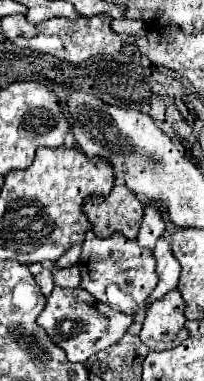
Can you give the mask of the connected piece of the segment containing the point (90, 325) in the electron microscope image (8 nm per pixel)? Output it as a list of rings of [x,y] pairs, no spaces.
[[[55,286],[47,298],[45,310],[39,314],[37,324],[49,334],[49,338],[65,350],[69,362],[85,364],[89,356],[119,342],[133,322],[133,314],[123,314],[101,304],[83,288],[59,288]]]

